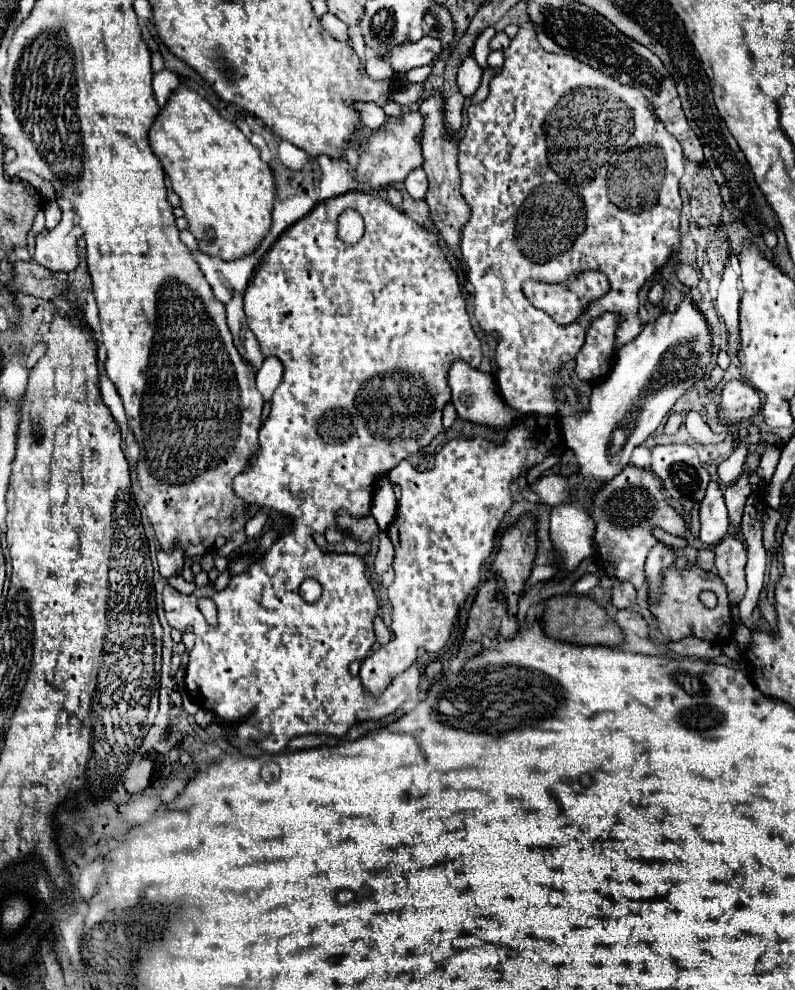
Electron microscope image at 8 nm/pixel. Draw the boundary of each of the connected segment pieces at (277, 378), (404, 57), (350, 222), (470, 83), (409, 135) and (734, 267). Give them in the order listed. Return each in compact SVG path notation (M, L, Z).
M267 357L257 371L257 389L261 391L265 401L271 399L275 387L281 383L281 379L283 379L283 365L279 363L277 357Z
M425 37L417 43L403 43L387 59L391 61L391 67L395 71L407 73L413 67L429 65L439 53L441 53L441 41L435 37Z
M355 209L343 211L337 221L337 235L347 245L357 243L357 239L363 237L363 217Z
M465 57L457 69L457 85L459 85L459 91L465 95L465 97L471 97L479 83L481 83L481 73L483 69L477 65L477 61L473 57Z
M409 111L409 113L403 113L401 117L387 117L387 123L381 129L373 131L365 141L359 143L359 149L357 149L359 161L355 167L355 179L361 183L369 179L369 191L403 183L411 171L423 165L421 143L417 141L421 129L423 129L423 119L419 111Z
M729 257L727 267L723 271L723 279L719 285L719 293L717 293L717 313L723 317L723 321L731 315L739 317L739 297L741 297L741 289L739 289L739 261L737 257Z

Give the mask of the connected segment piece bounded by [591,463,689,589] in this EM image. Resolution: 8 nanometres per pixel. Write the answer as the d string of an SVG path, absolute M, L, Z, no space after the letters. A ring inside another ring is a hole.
M625 465L619 475L601 485L591 499L591 517L595 521L595 555L603 567L615 569L617 581L629 581L635 589L645 587L643 563L647 553L661 543L653 531L659 527L675 537L685 537L689 525L681 511L667 503L663 495L663 483L651 469Z

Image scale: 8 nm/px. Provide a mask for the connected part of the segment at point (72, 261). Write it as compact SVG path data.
M64 211L55 229L43 229L35 235L33 261L51 271L73 271L79 263L77 241L70 232L75 225L75 213Z

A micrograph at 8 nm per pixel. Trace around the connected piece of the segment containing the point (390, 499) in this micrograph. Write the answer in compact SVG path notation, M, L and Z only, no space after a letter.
M385 475L377 481L377 491L375 491L375 497L373 497L371 515L375 517L379 529L387 531L395 513L397 513L397 497L395 497L395 491L393 491L389 477Z

